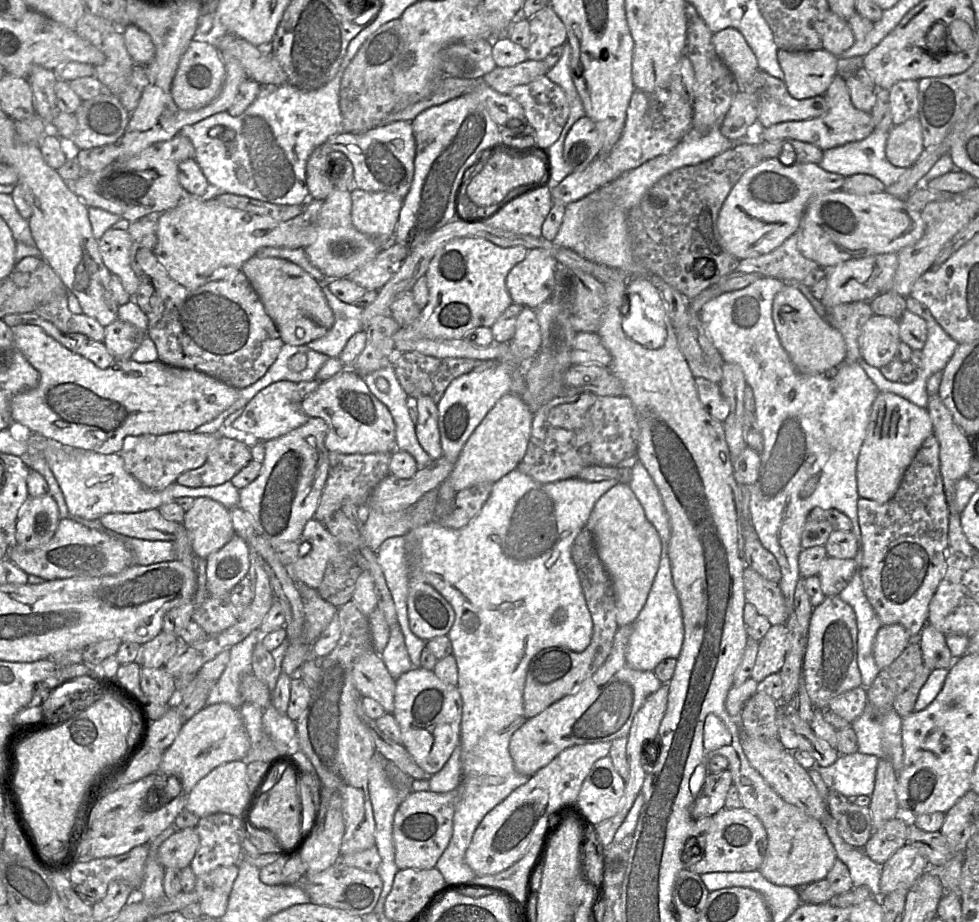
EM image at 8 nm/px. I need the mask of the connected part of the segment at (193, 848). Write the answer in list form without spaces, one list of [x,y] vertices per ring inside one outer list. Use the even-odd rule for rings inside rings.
[[[196,828],[177,830],[157,849],[157,862],[167,868],[182,870],[189,866],[199,847]]]

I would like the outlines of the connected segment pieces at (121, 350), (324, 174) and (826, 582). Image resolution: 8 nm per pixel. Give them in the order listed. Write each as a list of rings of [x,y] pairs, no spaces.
[[[118,318],[105,327],[104,344],[116,361],[129,360],[146,337],[147,331]]]
[[[324,143],[309,156],[306,165],[307,185],[310,200],[323,202],[335,190],[328,166],[329,147]]]
[[[827,556],[818,577],[825,596],[837,596],[849,584],[856,571],[854,559],[839,559]]]

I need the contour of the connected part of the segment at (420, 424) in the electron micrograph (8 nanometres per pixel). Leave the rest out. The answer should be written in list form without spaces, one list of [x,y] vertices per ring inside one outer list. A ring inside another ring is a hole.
[[[422,396],[415,400],[418,410],[415,426],[417,439],[432,460],[438,459],[443,455],[443,451],[438,429],[437,403],[429,396]]]

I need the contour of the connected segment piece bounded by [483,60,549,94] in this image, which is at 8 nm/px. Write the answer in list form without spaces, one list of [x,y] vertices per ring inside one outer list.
[[[526,60],[511,67],[498,67],[483,77],[484,83],[502,94],[518,85],[529,84],[549,71],[547,64],[541,60]]]

